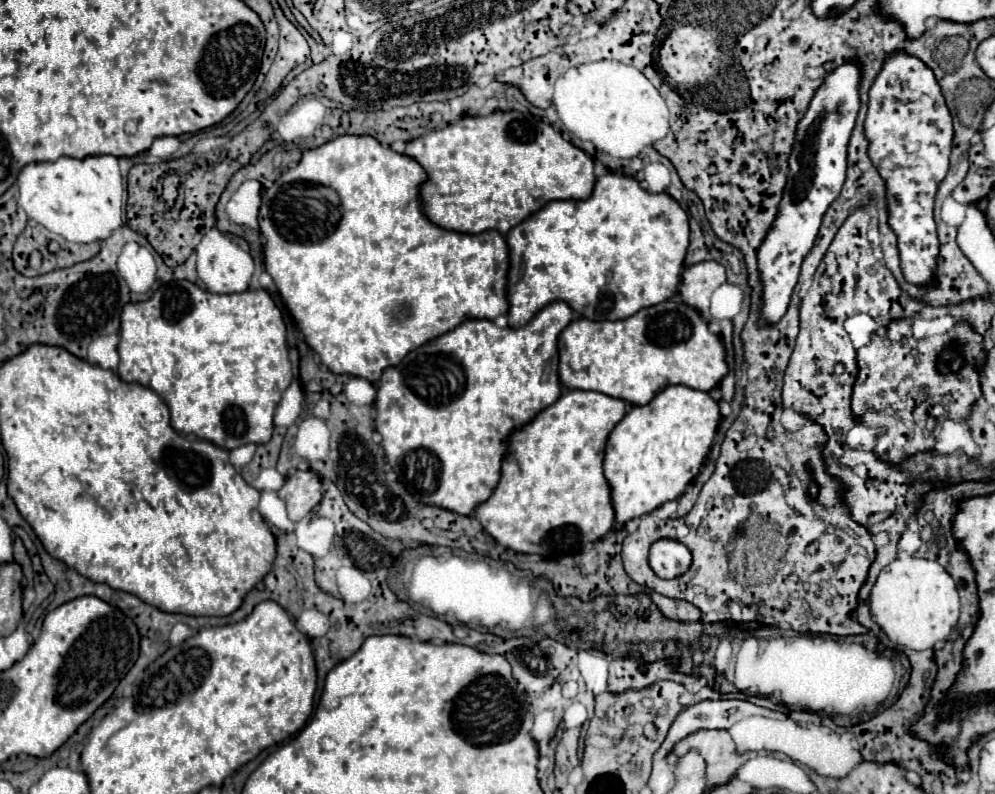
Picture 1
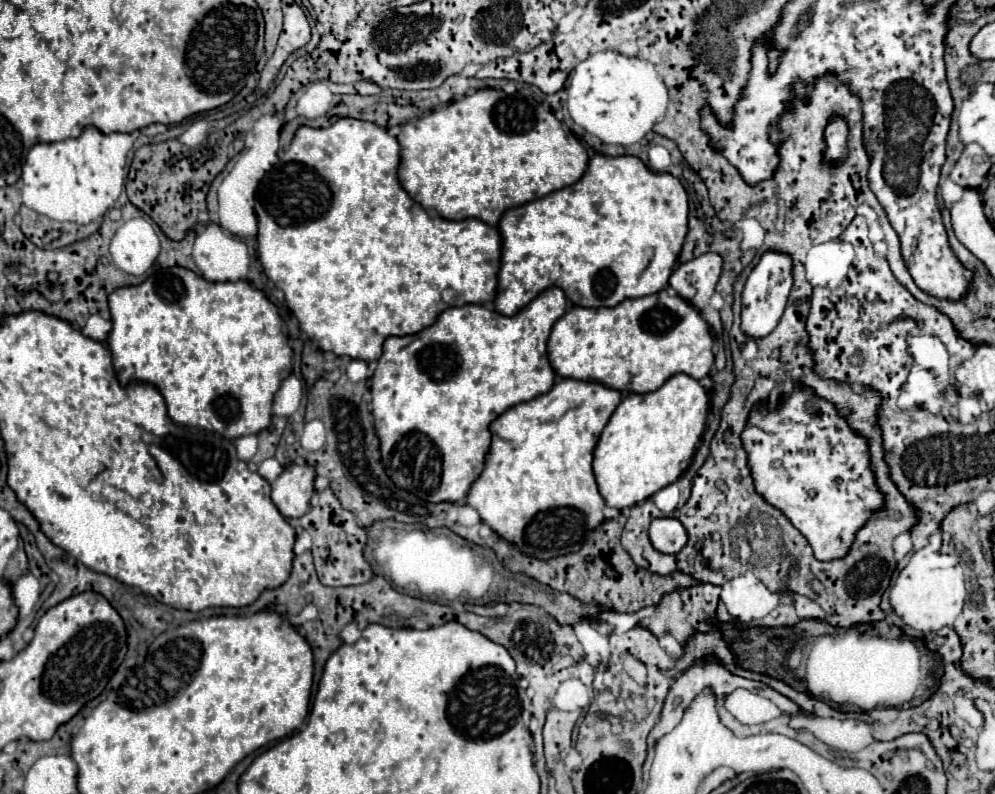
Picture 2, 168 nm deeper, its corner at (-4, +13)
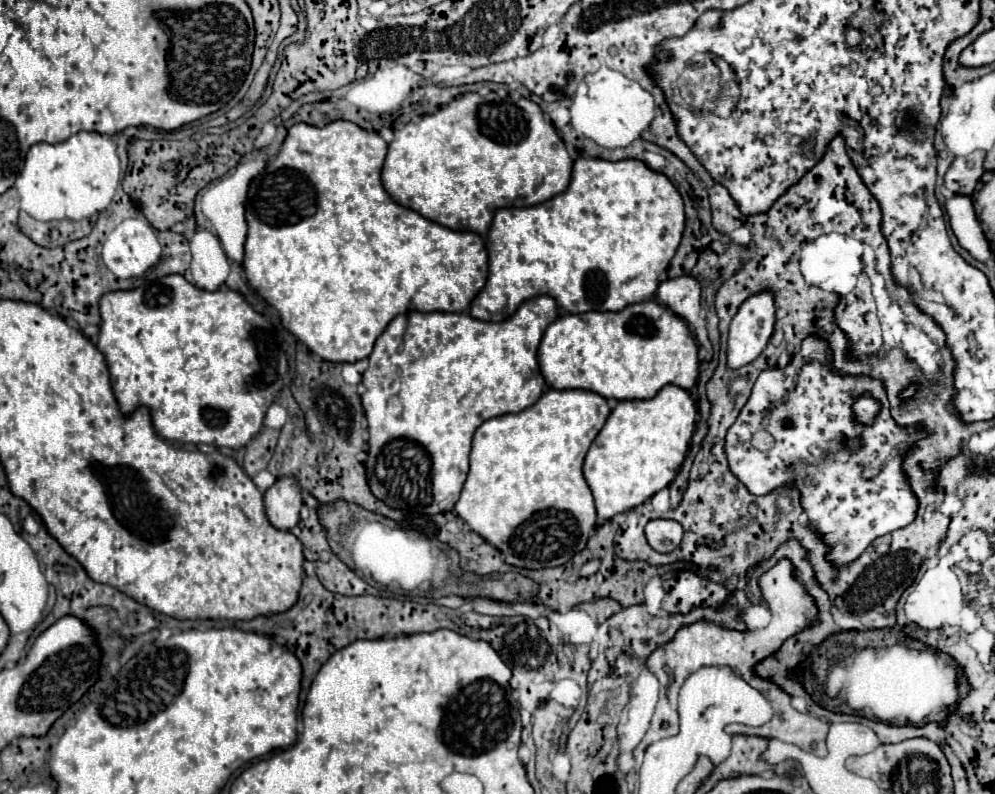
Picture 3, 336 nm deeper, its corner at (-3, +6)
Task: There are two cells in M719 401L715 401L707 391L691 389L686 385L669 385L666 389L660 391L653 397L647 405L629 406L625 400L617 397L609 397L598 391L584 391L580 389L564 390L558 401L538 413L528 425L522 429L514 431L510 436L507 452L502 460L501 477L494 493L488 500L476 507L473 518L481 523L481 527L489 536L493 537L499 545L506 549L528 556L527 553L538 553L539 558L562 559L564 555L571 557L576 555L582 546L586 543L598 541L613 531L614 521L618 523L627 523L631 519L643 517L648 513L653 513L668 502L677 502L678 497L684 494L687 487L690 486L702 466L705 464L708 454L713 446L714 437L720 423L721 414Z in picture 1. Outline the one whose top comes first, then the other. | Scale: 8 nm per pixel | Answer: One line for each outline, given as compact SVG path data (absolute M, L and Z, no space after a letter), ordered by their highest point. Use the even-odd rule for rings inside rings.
M669 385L647 405L629 408L608 437L603 461L618 523L653 513L684 494L713 446L721 421L718 404L707 391Z
M580 389L562 391L556 403L553 403L550 407L544 409L544 411L538 413L528 425L524 425L522 429L518 429L518 431L512 433L507 452L502 460L501 477L498 486L494 489L494 493L492 493L488 500L476 507L473 518L479 521L481 527L485 529L485 532L493 537L502 547L525 556L528 556L527 553L538 553L538 555L540 555L539 558L564 560L564 555L570 555L570 553L572 553L572 557L576 555L586 543L592 543L607 536L608 533L613 531L616 516L614 506L612 505L610 484L608 484L608 479L606 479L603 470L605 447L610 433L612 433L614 427L622 421L622 418L626 415L629 408L630 406L626 404L625 400L617 399L617 397L609 397L608 395L604 395L604 393L598 393L598 391L584 391Z

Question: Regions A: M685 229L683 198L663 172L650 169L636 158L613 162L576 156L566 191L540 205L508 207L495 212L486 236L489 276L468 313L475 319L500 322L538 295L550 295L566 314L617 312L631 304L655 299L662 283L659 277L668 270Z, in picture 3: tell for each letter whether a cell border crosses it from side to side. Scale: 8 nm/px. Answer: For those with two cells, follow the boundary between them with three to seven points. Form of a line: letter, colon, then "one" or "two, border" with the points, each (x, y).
A: one

